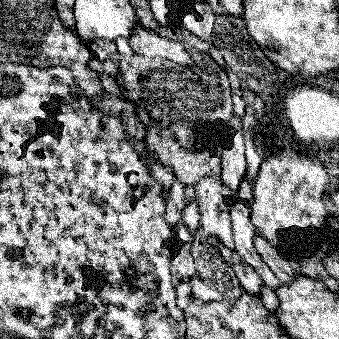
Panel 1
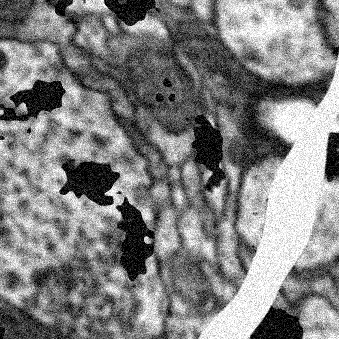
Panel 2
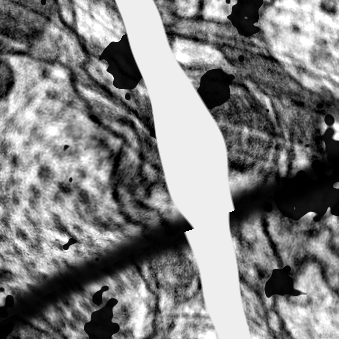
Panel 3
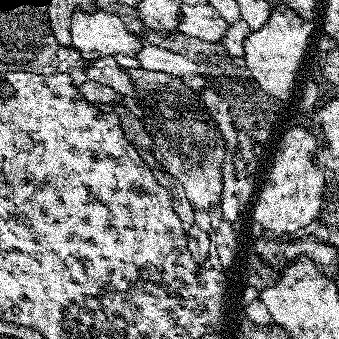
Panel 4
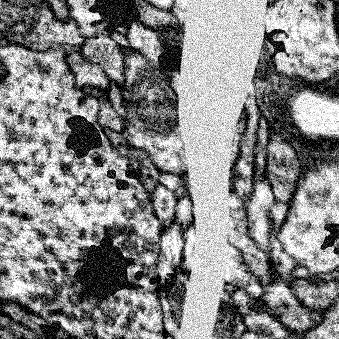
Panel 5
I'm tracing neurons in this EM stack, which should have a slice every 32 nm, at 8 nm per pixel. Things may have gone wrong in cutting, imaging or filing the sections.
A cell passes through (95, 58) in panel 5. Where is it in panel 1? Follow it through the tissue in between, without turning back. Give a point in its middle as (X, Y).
(105, 60)

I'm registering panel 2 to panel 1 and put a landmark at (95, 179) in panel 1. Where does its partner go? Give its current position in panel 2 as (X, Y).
(73, 146)

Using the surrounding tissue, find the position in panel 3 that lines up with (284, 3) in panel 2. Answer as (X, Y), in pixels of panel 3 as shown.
(318, 7)

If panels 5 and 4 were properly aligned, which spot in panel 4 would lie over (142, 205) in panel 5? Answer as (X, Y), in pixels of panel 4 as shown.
(178, 249)

